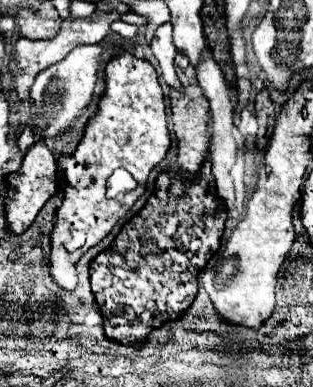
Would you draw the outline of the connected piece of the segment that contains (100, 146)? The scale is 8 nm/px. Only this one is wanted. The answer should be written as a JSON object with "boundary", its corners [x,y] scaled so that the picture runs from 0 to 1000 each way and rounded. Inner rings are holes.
{"boundary":[[[387,137],[335,173],[342,230],[316,261],[316,292],[284,313],[272,349],[220,416],[188,421],[188,442],[208,463],[208,509],[176,545],[176,581],[163,592],[163,654],[157,700],[169,726],[233,752],[233,690],[259,659],[329,623],[367,587],[367,576],[425,535],[444,504],[470,483],[470,457],[495,426],[508,426],[540,380],[546,354],[534,333],[527,251],[502,209],[502,189],[482,163],[438,152],[412,137]],[[355,437],[406,437],[431,468],[438,494],[399,499],[374,514],[335,509],[335,478]]]}

